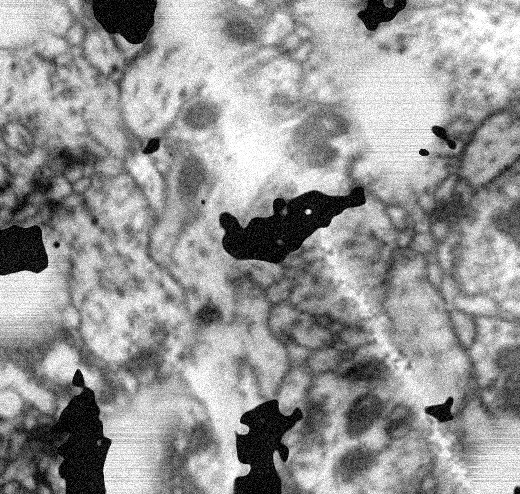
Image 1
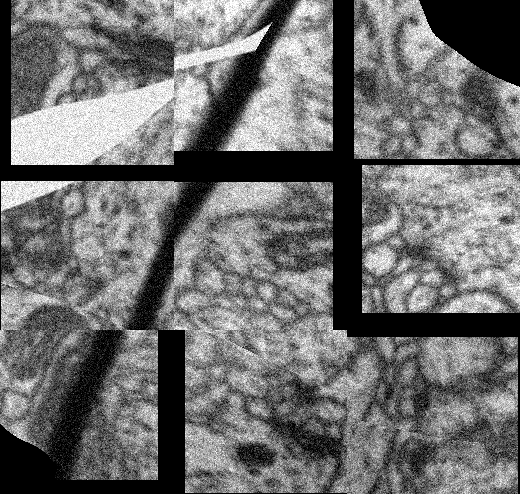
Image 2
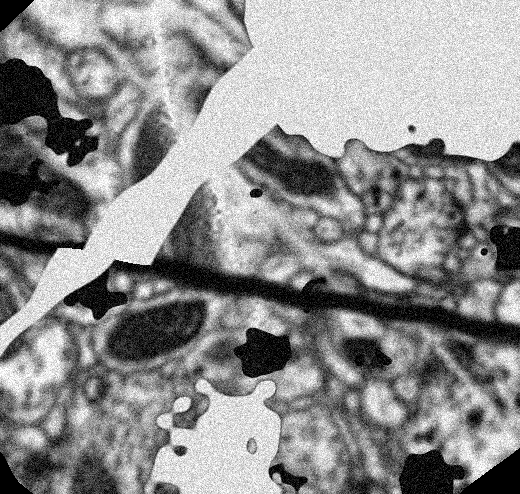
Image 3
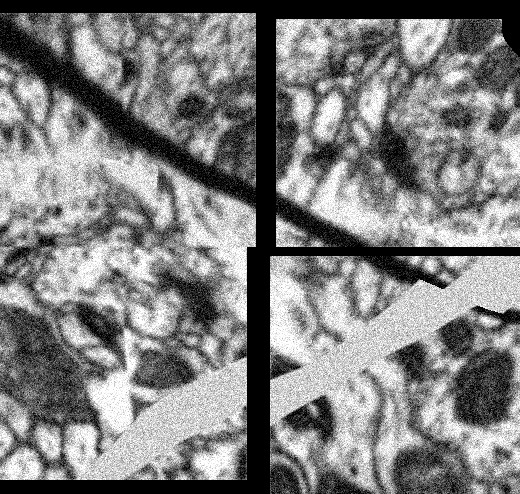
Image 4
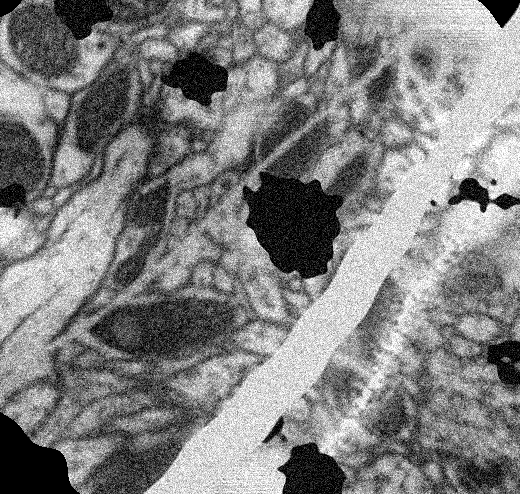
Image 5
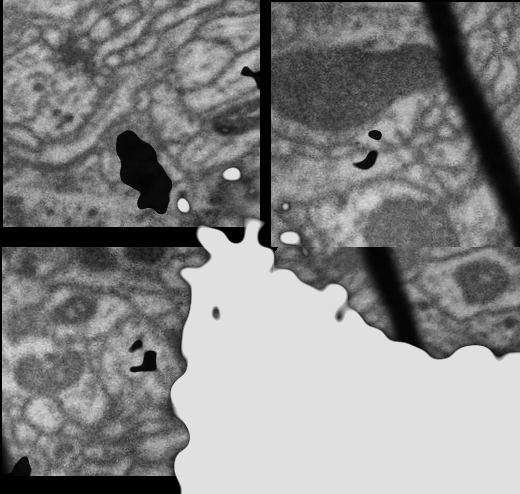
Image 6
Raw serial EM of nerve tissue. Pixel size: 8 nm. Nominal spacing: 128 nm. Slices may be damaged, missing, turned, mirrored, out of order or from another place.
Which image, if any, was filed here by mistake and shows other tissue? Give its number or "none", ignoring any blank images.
none

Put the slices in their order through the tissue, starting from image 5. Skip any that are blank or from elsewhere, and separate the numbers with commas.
5, 3, 6, 4, 1, 2

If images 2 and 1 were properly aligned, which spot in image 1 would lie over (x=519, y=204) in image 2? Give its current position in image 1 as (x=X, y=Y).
(x=427, y=33)

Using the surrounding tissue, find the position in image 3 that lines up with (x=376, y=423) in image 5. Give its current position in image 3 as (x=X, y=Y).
(x=109, y=338)

